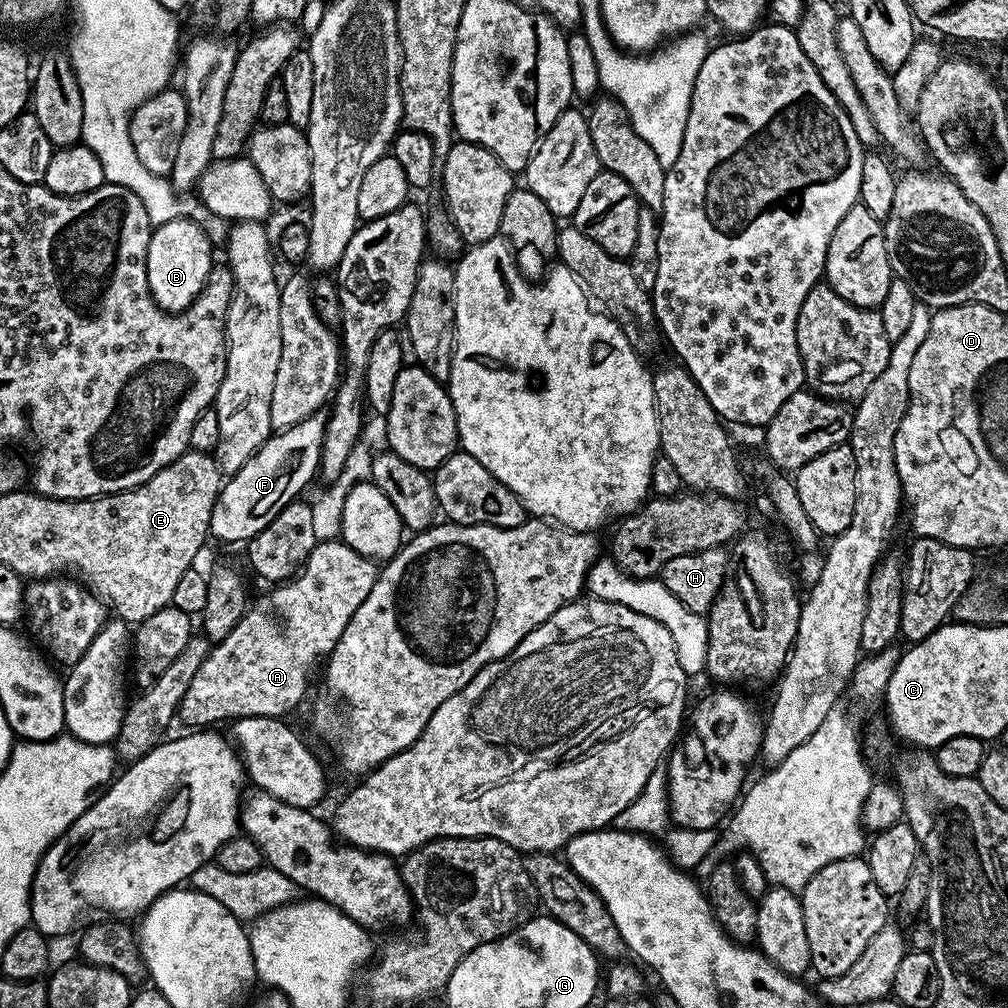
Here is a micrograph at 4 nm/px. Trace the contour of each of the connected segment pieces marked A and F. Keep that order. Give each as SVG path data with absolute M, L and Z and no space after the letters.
M343 539L319 541L300 571L291 580L277 583L261 608L249 607L238 626L209 651L202 666L198 666L198 674L194 674L194 682L190 682L190 690L182 698L179 719L184 719L189 729L204 730L216 726L219 720L235 722L243 716L287 717L287 712L303 702L316 663L334 650L338 638L342 638L342 630L346 630L358 606L366 602L366 594L370 594L377 575L377 561L358 554Z
M318 411L313 416L307 416L302 422L269 436L268 441L237 472L231 473L223 481L210 518L211 535L225 540L228 544L236 544L239 540L241 542L252 540L262 529L270 526L270 522L274 522L274 518L284 509L285 504L290 504L297 499L301 495L300 491L311 482L312 476L314 480L317 475L325 427L325 413Z

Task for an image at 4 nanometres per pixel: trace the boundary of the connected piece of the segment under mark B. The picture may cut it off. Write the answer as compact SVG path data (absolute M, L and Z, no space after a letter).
M177 218L159 225L152 237L146 240L146 263L148 266L148 285L154 302L164 312L181 312L186 310L198 298L210 270L214 266L212 260L212 244L208 236L192 220Z

